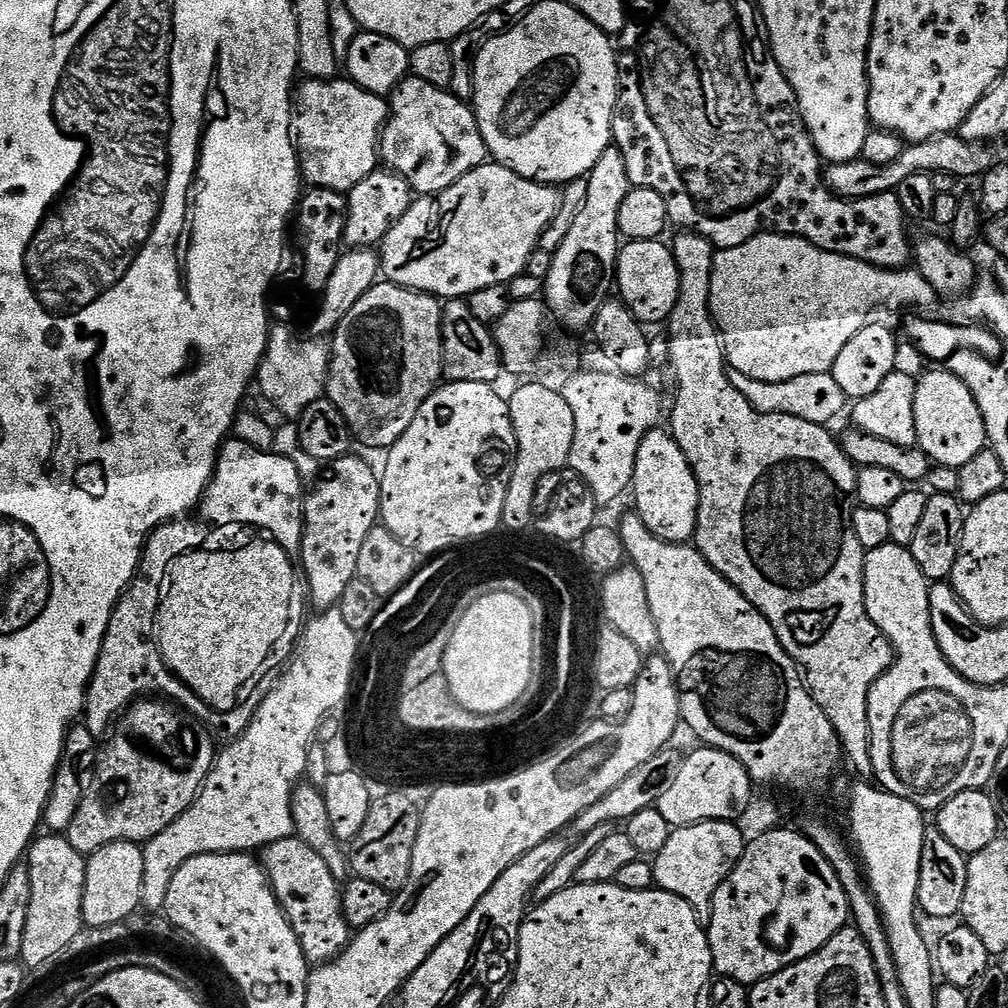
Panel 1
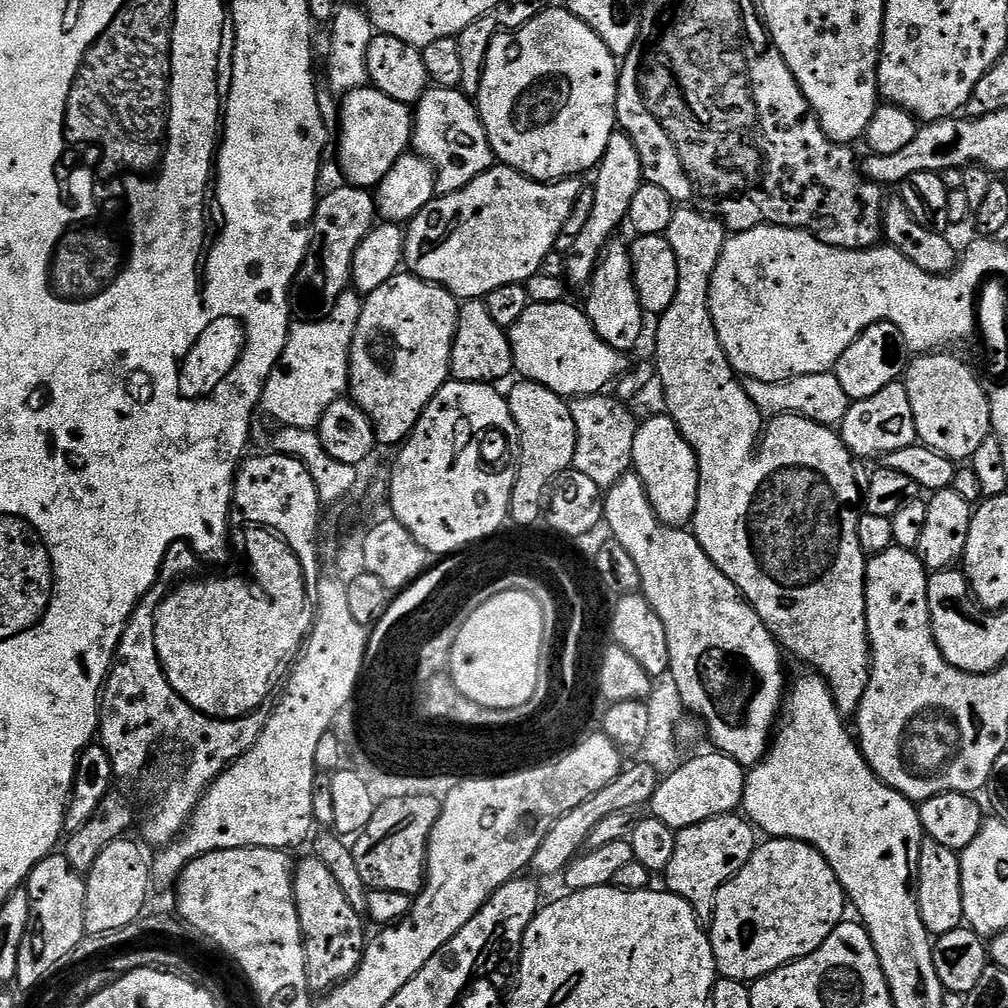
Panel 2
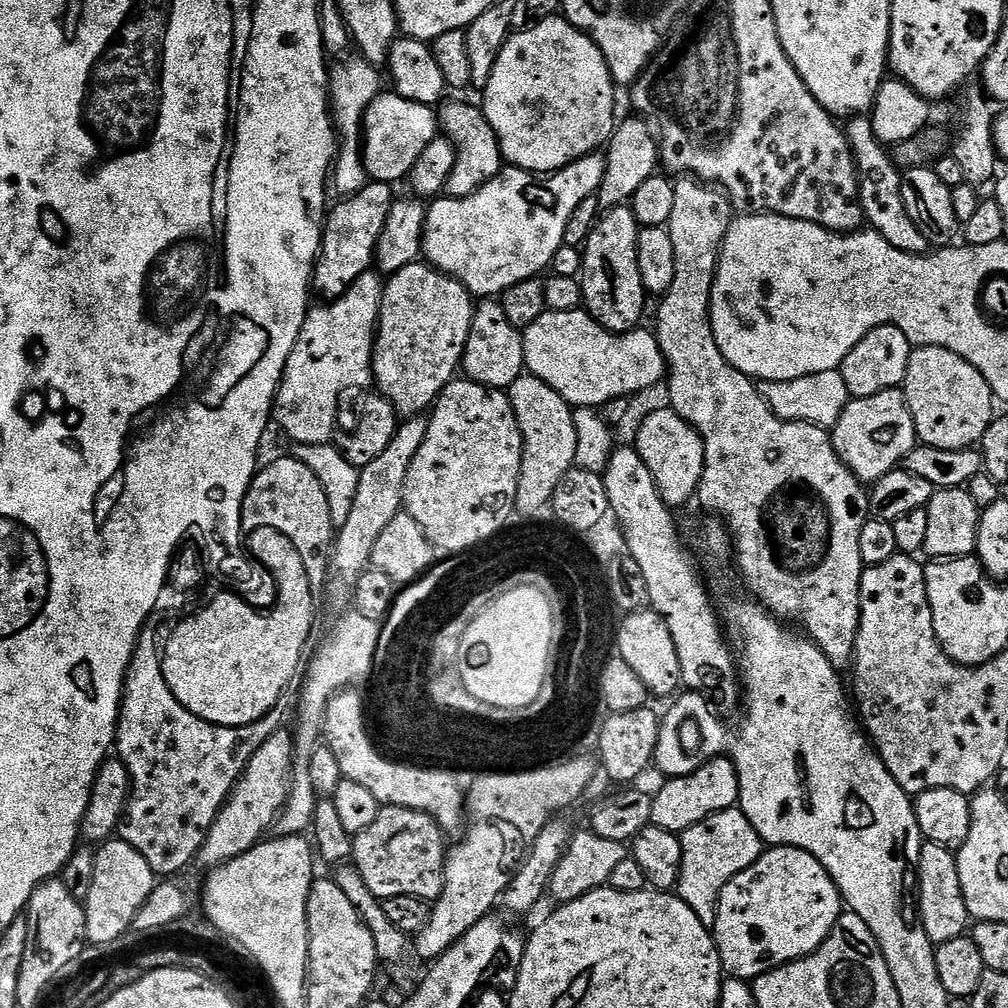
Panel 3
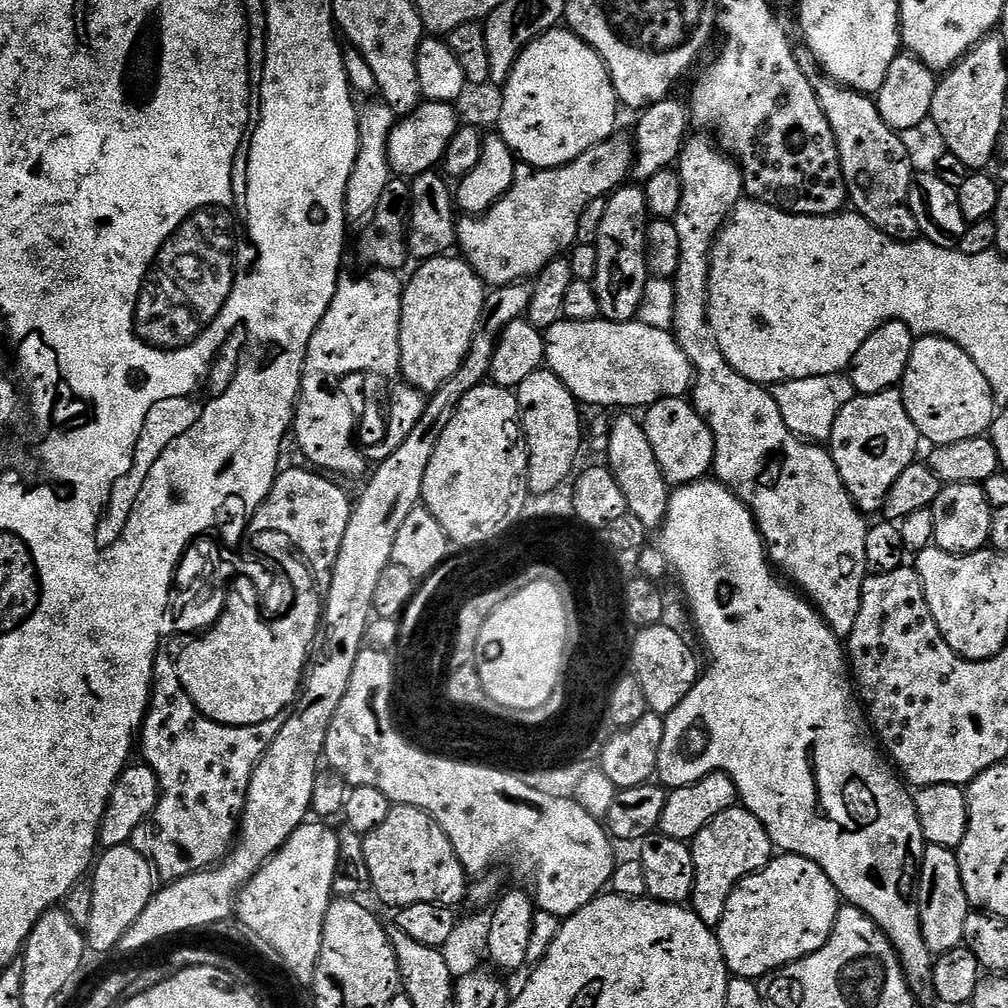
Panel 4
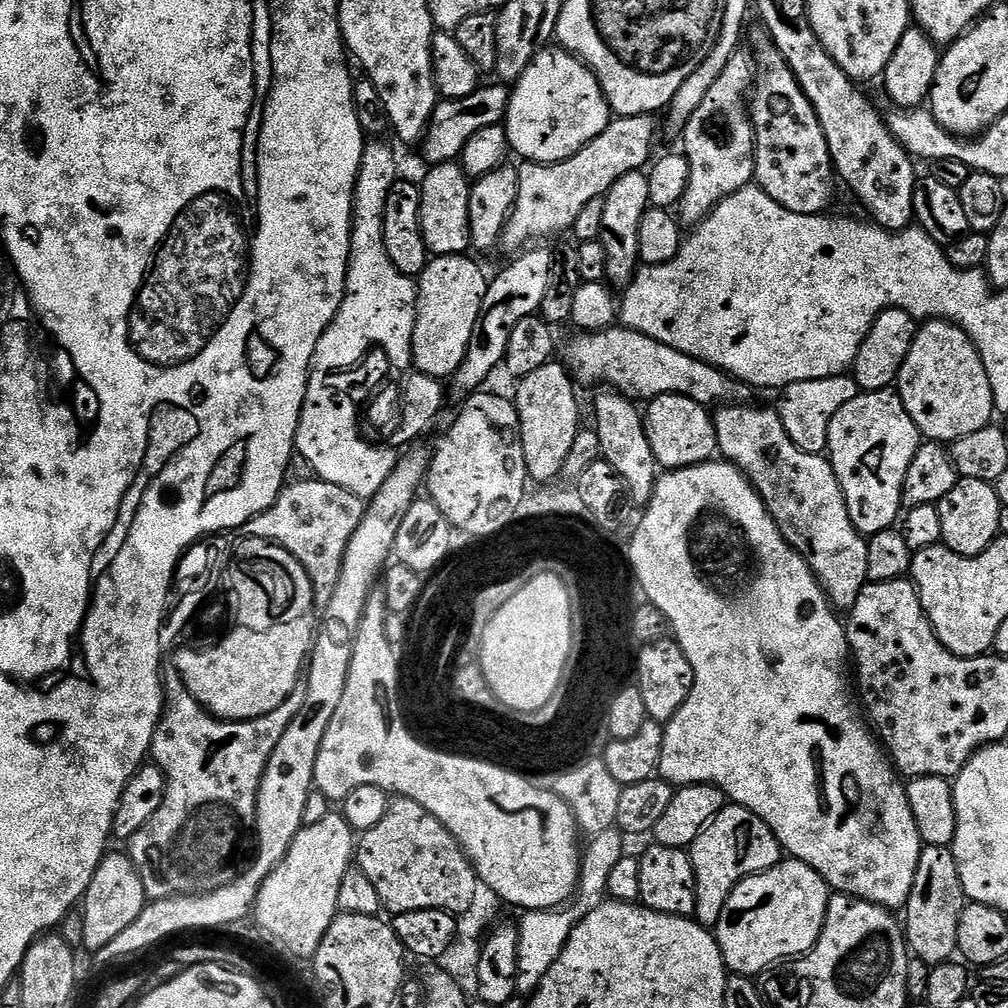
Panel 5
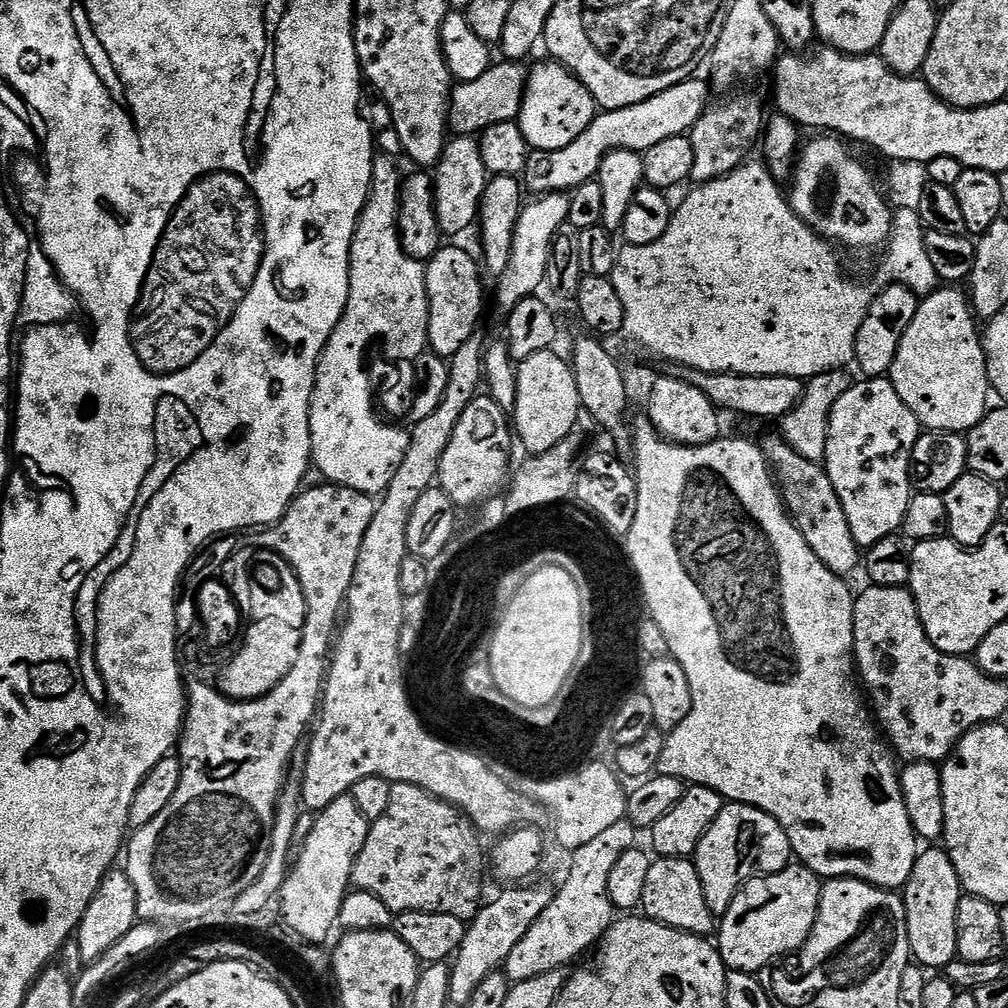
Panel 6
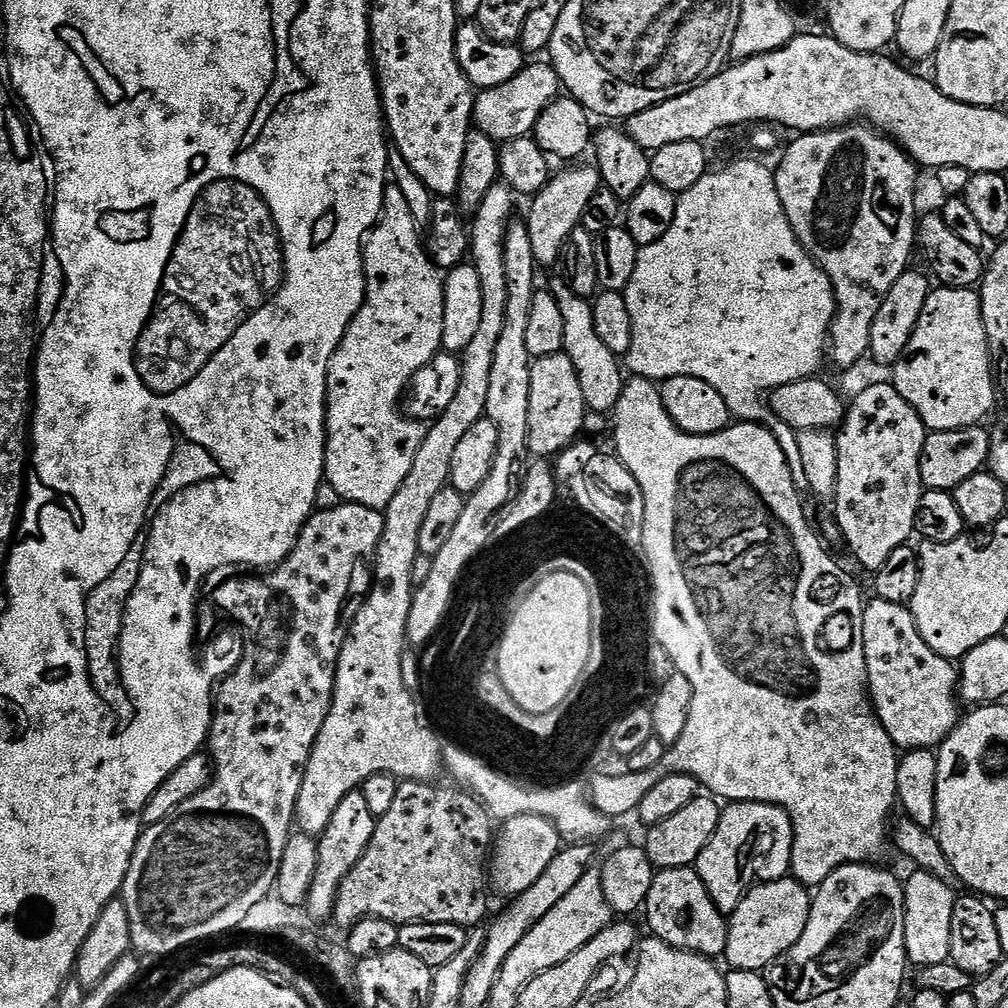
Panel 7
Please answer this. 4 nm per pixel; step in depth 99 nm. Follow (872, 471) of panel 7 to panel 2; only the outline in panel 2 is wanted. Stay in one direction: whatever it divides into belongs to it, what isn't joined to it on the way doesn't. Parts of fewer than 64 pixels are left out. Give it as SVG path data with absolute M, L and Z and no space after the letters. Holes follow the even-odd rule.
M897 382L886 386L886 390L878 390L874 398L858 400L848 405L848 412L838 425L840 437L844 440L844 445L852 451L853 456L864 458L863 456L876 456L882 458L894 450L906 450L906 446L917 443L918 437L914 426L914 410L910 406L910 394L906 390L903 382Z

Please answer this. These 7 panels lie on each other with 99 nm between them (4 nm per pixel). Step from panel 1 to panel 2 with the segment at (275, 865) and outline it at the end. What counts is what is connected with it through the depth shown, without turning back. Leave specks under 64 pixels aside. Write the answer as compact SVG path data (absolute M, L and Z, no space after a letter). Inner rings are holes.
M315 858L304 860L301 864L299 861L294 868L292 889L300 929L304 935L308 987L313 993L327 994L342 981L349 980L360 965L366 943L365 921L354 911L349 902L346 902L346 894L342 894L334 874L326 870L326 862Z

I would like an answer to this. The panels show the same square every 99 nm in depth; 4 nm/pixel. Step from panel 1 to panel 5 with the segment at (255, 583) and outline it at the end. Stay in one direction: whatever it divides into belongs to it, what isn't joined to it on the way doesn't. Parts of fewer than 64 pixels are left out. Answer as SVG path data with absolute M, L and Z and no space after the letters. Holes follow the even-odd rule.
M240 540L238 544L232 547L240 552L240 556L252 556L252 558L260 558L262 560L262 570L264 570L264 562L266 570L274 572L274 576L280 576L280 580L292 580L294 593L296 595L295 602L292 602L292 609L284 614L284 618L280 618L278 622L272 621L269 624L263 621L263 626L268 629L268 636L262 634L262 638L258 638L258 634L252 634L248 630L238 630L234 636L226 632L218 642L204 649L188 648L188 650L177 649L175 658L172 660L172 666L179 672L179 676L183 680L183 684L201 705L207 708L208 712L219 720L253 720L254 718L264 717L268 713L272 713L296 691L298 678L302 676L307 658L311 651L312 641L315 639L316 622L310 619L315 609L315 596L313 594L313 583L310 582L308 572L297 562L297 560L284 548L278 545L260 544L260 542L244 542Z

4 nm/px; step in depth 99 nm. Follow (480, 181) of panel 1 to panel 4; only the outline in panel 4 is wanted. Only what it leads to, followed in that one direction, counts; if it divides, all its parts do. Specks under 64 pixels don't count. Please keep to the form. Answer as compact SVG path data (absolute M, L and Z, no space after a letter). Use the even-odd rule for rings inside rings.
M612 135L610 139L603 140L598 146L586 150L586 154L574 158L560 168L517 167L510 190L494 207L488 209L483 216L465 215L457 223L455 243L458 245L458 252L460 248L459 255L467 261L485 285L500 288L504 284L527 281L535 277L537 272L541 272L551 260L557 259L561 253L577 243L576 231L580 225L582 210L586 210L591 200L605 199L629 179L634 159L634 144L629 137L627 140L620 135Z

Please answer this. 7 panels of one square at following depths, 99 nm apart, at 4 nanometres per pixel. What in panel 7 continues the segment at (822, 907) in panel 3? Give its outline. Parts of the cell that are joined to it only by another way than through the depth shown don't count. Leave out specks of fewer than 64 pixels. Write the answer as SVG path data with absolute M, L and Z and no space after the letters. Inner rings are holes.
M795 878L771 880L769 884L757 884L749 888L747 894L740 899L740 904L727 917L728 937L723 959L728 960L728 968L738 972L760 972L767 969L779 956L783 956L802 938L802 930L806 930L806 922L810 918L812 896L809 889Z

